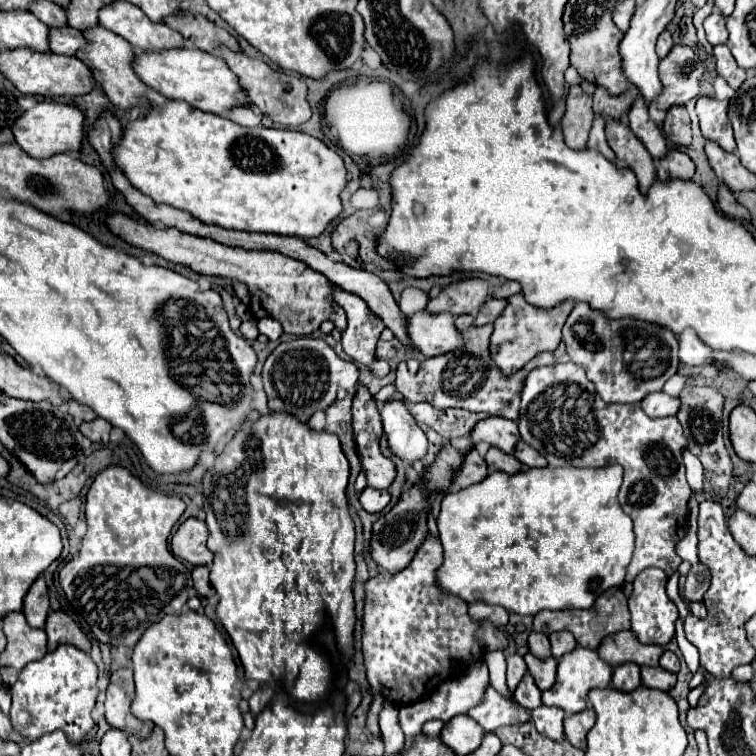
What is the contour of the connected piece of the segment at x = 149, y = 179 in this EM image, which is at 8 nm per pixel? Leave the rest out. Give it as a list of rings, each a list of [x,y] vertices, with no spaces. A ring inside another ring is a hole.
[[[168,101],[166,105],[158,107],[152,105],[150,111],[136,121],[130,121],[128,127],[124,129],[122,135],[122,143],[116,145],[116,165],[124,171],[124,175],[128,177],[128,181],[142,191],[144,195],[148,195],[154,203],[158,205],[170,205],[176,207],[180,211],[190,213],[194,219],[206,223],[206,225],[218,225],[224,229],[234,229],[234,231],[246,231],[246,233],[272,233],[272,235],[292,235],[292,237],[300,237],[300,239],[310,239],[310,237],[320,237],[326,227],[342,213],[342,199],[340,193],[346,189],[348,185],[348,171],[346,165],[342,161],[342,157],[332,151],[330,147],[326,147],[320,139],[310,137],[306,133],[300,131],[292,131],[292,129],[266,129],[266,127],[242,127],[226,117],[214,115],[214,113],[204,113],[200,109],[190,107],[188,103],[182,101]]]

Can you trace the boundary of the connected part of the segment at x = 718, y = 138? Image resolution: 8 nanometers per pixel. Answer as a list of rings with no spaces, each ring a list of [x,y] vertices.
[[[698,97],[696,101],[696,115],[700,119],[702,135],[710,141],[716,141],[724,151],[732,153],[736,149],[736,141],[726,111],[728,101],[716,101],[708,97]]]

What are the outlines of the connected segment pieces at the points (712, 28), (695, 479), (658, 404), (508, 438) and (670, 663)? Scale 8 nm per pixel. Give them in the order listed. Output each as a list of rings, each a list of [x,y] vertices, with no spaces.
[[[714,11],[704,21],[706,39],[710,45],[720,45],[728,41],[728,29],[726,29],[726,17],[720,11]]]
[[[688,449],[682,451],[682,461],[684,461],[684,467],[686,467],[688,485],[692,487],[692,491],[696,495],[700,495],[702,493],[702,465],[698,463],[698,459]]]
[[[656,391],[646,395],[640,401],[640,407],[646,411],[648,417],[674,417],[680,411],[680,399],[670,397],[664,391]]]
[[[488,417],[482,419],[474,425],[472,433],[470,433],[472,443],[488,443],[500,451],[512,453],[514,445],[520,439],[518,433],[518,423],[516,421],[508,421],[504,417]]]
[[[664,651],[662,657],[660,657],[660,667],[666,669],[666,671],[670,671],[670,673],[678,673],[678,669],[680,669],[678,657],[672,651]]]

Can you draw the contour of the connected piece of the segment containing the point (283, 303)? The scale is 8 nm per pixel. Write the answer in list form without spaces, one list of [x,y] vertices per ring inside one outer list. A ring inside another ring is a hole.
[[[112,213],[106,219],[106,223],[114,235],[120,235],[124,241],[128,241],[134,247],[140,247],[144,251],[160,255],[166,261],[186,265],[204,275],[220,275],[220,277],[238,279],[238,281],[246,283],[250,289],[252,317],[254,319],[262,319],[262,317],[278,319],[284,327],[284,333],[310,335],[324,321],[332,321],[338,331],[346,329],[346,311],[334,301],[336,285],[332,281],[328,281],[322,273],[310,269],[308,265],[304,265],[292,257],[272,253],[272,251],[244,251],[244,249],[224,247],[224,245],[216,243],[214,239],[194,237],[194,235],[182,233],[172,227],[156,229],[152,225],[138,223],[122,213]]]

